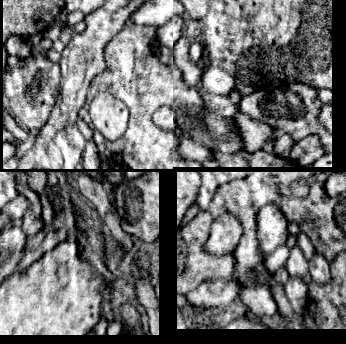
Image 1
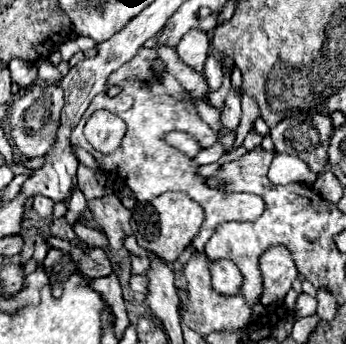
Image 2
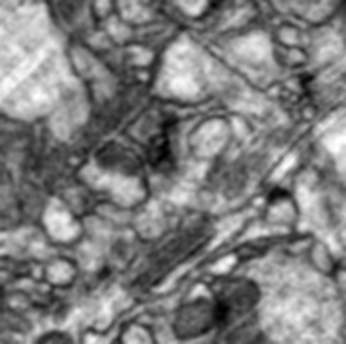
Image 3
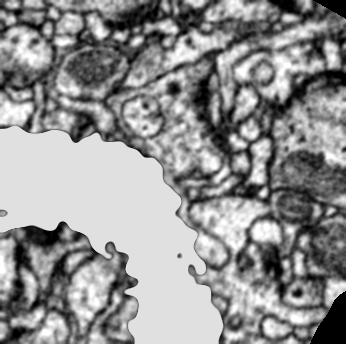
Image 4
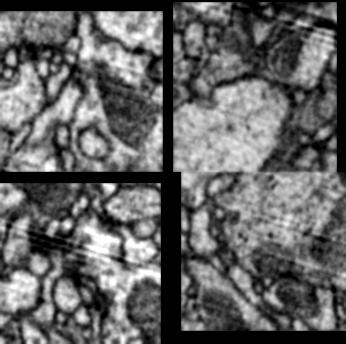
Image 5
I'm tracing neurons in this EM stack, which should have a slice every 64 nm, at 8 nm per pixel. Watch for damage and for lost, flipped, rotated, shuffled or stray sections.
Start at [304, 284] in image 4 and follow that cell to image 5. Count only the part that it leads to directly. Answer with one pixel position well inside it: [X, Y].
[145, 228]

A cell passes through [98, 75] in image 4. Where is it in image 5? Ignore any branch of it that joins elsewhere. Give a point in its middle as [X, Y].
[12, 108]

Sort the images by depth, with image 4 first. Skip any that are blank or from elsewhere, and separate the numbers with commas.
4, 2, 1, 3, 5

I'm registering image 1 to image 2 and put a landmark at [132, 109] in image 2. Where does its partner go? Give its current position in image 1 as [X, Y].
[133, 91]

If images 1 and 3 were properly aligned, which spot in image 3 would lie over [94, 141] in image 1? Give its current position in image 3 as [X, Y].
[188, 119]

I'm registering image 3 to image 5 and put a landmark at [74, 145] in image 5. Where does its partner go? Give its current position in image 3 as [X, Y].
[209, 113]

